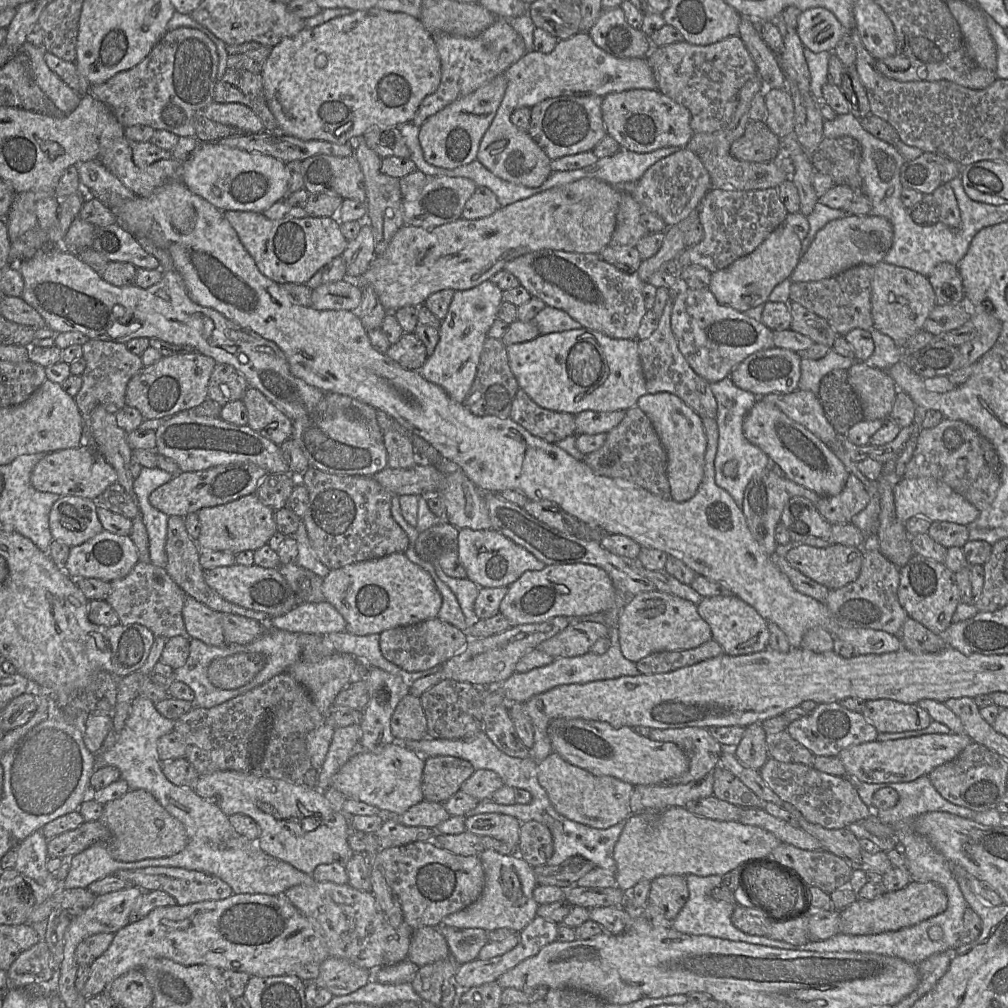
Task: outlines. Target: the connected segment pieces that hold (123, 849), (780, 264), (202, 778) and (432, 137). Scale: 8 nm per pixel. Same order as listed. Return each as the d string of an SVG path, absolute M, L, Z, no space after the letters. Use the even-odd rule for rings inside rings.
M130 789L123 797L103 805L99 821L110 832L110 838L105 844L110 856L122 862L171 857L183 851L189 841L183 824L143 789Z
M783 223L752 253L737 259L728 267L711 275L709 289L719 304L745 312L768 301L772 290L789 279L800 260L802 242L791 226Z
M226 770L200 775L194 791L199 796L216 804L227 816L243 814L251 817L260 828L260 835L257 840L258 847L263 852L292 865L304 873L312 875L314 869L320 864L339 862L345 865L354 855L354 851L348 844L351 826L350 816L343 812L336 812L325 798L324 793L317 788ZM310 817L315 817L315 820L319 819L320 824L313 831L305 832L300 821Z
M504 73L499 74L487 84L426 119L419 127L418 134L426 162L440 168L454 169L475 160L481 139L495 117L506 87L507 79Z

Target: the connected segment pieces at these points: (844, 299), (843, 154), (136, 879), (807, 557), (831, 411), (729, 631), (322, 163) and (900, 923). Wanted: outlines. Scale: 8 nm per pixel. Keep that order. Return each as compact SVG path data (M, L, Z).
M860 264L842 273L819 281L792 283L789 301L796 302L824 319L838 336L860 328L870 332L873 327L871 316L871 281L874 266Z
M824 137L811 155L811 163L817 173L828 175L835 185L847 185L854 191L862 191L862 178L858 168L862 157L860 143L850 137Z
M151 866L139 869L121 869L116 871L114 875L127 882L129 886L137 886L143 891L165 891L175 898L178 905L187 905L206 900L221 900L234 894L232 888L220 878L197 870Z
M798 544L785 555L787 562L805 576L837 590L857 580L863 552L861 548L832 544L817 548Z
M846 369L833 370L821 379L818 399L838 436L845 436L850 427L864 419Z
M709 596L697 605L698 614L709 624L712 639L718 642L724 653L731 656L751 654L767 648L768 622L749 604L737 596Z
M318 154L301 161L304 189L332 193L343 199L366 202L364 175L352 154L346 157Z
M910 881L904 888L885 892L873 900L862 900L858 897L840 911L840 933L869 935L899 930L942 913L947 908L947 904L947 895L937 883Z

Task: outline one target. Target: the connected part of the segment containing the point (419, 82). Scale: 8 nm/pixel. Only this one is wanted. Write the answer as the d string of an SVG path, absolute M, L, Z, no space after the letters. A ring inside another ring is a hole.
M373 7L333 18L315 27L306 27L296 35L283 39L271 48L260 74L266 103L278 122L278 131L280 133L301 140L322 140L335 144L345 144L358 140L372 126L401 126L411 122L423 99L433 93L440 84L441 61L434 35L426 30L420 19L407 13L390 12Z

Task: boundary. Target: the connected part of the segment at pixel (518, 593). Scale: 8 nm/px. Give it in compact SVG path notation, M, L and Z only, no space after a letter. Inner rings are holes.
M584 563L546 565L542 570L524 572L508 586L508 591L500 603L499 613L506 617L510 627L539 623L555 616L581 617L600 613L613 607L615 595L616 589L612 579L605 570L595 565Z

